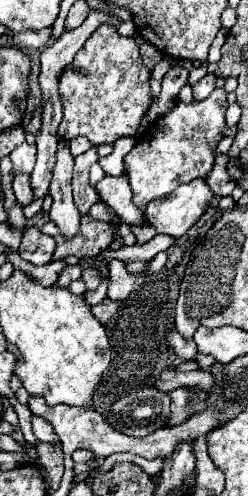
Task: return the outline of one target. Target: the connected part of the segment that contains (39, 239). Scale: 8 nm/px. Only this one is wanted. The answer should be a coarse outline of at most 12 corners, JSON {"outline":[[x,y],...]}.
{"outline":[[27,228],[19,246],[23,260],[41,266],[51,260],[55,240]]}

